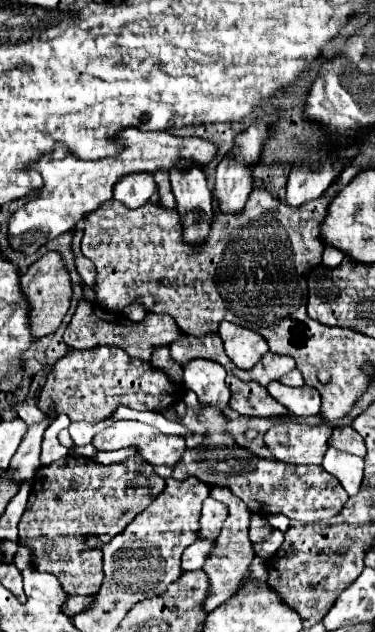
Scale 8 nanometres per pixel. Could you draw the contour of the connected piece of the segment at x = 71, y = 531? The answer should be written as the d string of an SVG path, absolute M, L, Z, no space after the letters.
M67 455L37 469L31 497L19 523L19 539L33 547L33 567L53 573L69 595L93 595L103 583L103 553L89 549L87 537L97 535L101 543L109 543L137 513L151 505L163 487L165 481L139 457L101 465L95 459Z

